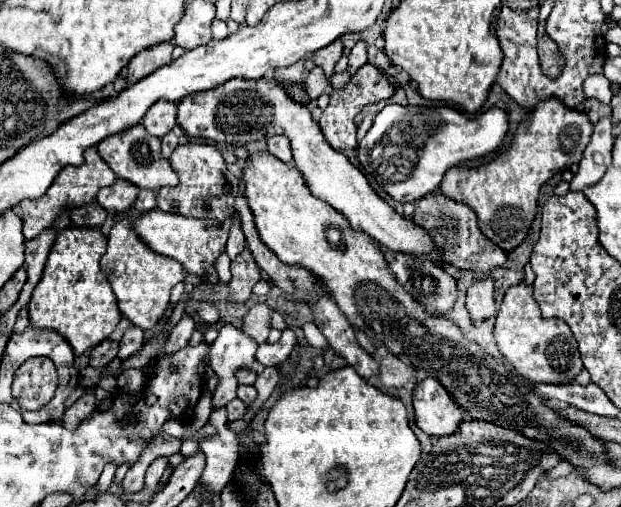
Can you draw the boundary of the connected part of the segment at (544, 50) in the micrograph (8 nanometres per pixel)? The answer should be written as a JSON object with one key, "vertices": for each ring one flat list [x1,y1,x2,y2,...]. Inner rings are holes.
{"vertices":[[538,29,538,55,540,55,540,67,544,75,556,79,562,73,566,59,560,55,558,45,546,35,544,29]]}

